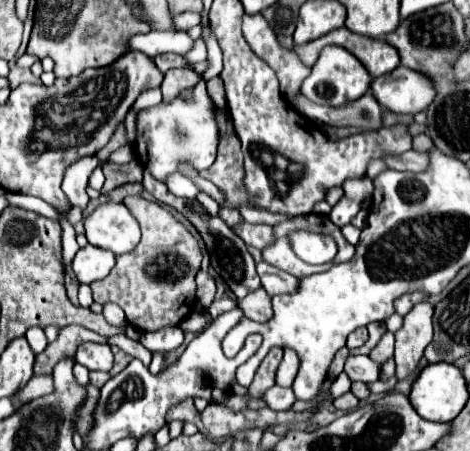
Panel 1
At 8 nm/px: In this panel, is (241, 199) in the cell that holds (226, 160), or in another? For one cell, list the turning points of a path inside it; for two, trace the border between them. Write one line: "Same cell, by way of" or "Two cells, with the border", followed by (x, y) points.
Same cell, by way of (223, 174)

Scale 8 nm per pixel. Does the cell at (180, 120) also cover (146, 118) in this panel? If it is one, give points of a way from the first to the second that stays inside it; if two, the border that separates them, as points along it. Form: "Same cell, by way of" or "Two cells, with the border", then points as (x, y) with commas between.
Same cell, by way of (171, 113)

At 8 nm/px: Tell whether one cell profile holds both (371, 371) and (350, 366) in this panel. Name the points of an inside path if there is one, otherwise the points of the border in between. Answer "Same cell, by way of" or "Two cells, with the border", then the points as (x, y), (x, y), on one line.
Same cell, by way of (361, 363)

